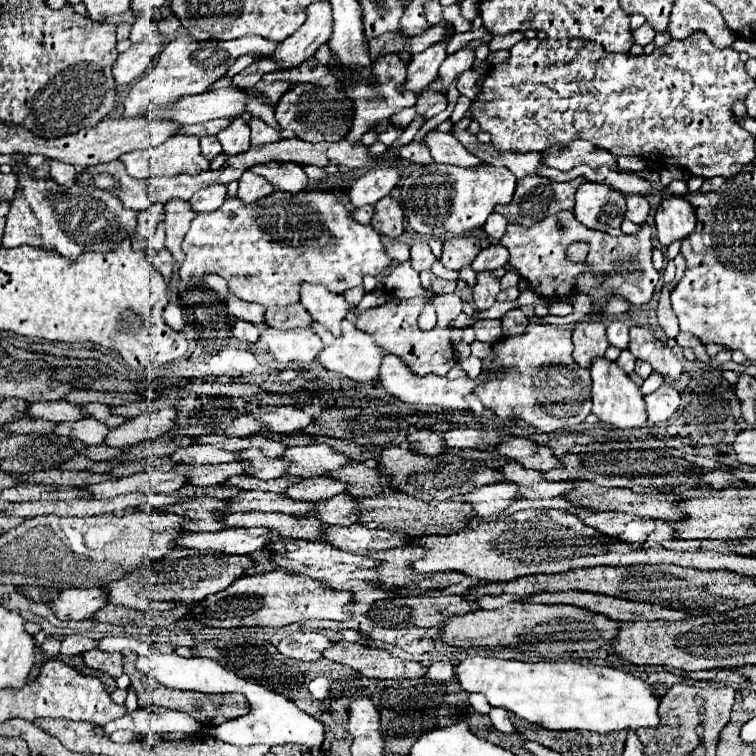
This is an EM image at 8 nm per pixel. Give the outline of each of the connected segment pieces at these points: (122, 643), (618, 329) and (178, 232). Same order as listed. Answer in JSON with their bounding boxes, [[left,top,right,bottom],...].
[[96,635,132,653],[606,321,628,349],[164,199,194,263]]

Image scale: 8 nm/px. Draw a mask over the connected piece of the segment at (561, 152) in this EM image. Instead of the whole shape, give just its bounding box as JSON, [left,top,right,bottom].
[542,141,618,171]

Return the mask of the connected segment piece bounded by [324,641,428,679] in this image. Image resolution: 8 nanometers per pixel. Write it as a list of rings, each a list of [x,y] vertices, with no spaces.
[[[346,641],[328,647],[324,651],[324,657],[336,663],[350,665],[362,675],[374,679],[414,679],[424,677],[428,671],[428,667],[420,665],[418,661],[404,661],[384,649],[374,649]]]

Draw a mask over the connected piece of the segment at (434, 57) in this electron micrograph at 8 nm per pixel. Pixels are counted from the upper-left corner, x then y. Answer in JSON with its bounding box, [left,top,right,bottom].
[406,31,452,93]

